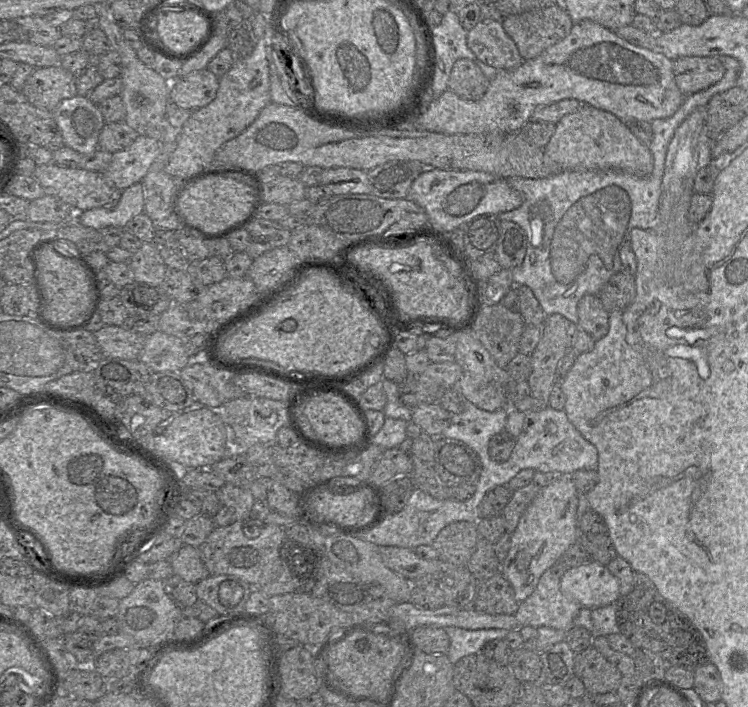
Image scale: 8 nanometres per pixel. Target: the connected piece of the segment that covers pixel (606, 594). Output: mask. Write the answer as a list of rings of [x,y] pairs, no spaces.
[[[587,561],[569,568],[561,577],[561,590],[583,607],[598,608],[620,598],[619,581],[607,565]]]

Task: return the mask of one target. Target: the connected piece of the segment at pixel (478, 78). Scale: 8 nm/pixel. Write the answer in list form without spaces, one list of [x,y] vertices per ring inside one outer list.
[[[460,58],[453,64],[448,89],[463,99],[477,101],[485,94],[489,81],[472,60]]]

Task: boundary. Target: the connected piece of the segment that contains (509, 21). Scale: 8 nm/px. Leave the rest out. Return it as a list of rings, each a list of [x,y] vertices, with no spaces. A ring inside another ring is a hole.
[[[552,5],[505,16],[502,26],[516,44],[521,57],[529,60],[564,39],[573,22],[566,10]]]

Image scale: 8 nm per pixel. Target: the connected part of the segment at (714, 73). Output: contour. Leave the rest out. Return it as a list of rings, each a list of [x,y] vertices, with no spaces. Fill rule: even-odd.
[[[680,57],[673,61],[673,73],[681,93],[689,96],[719,82],[725,68],[717,57]]]

